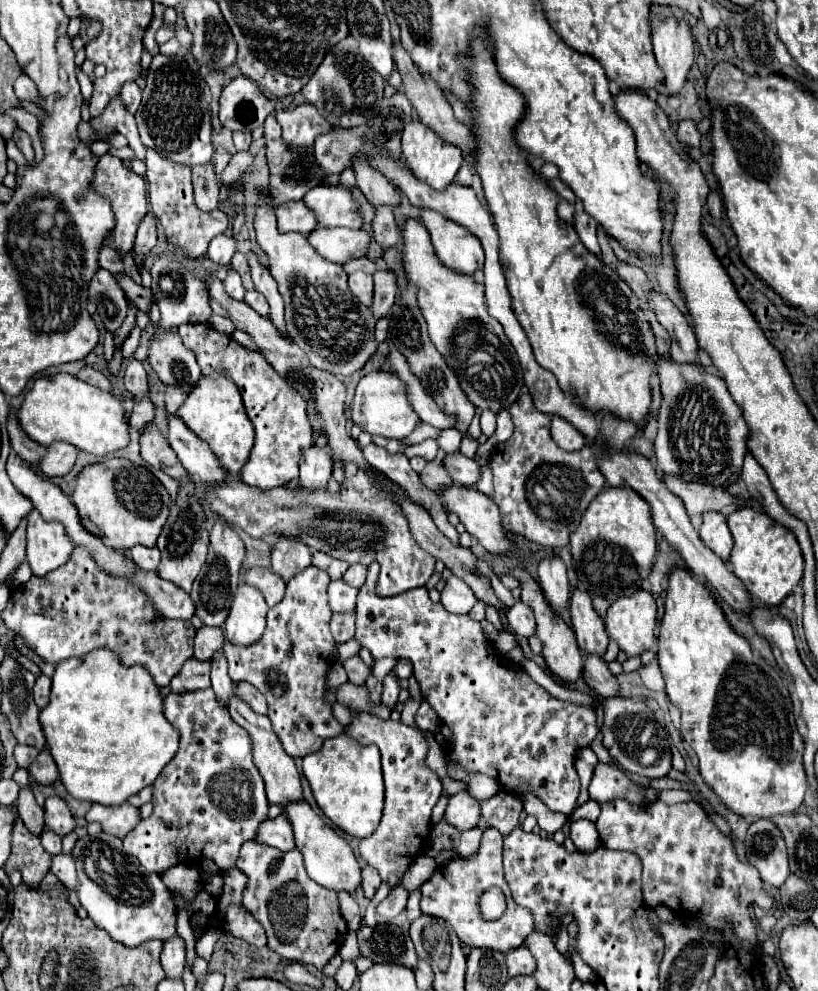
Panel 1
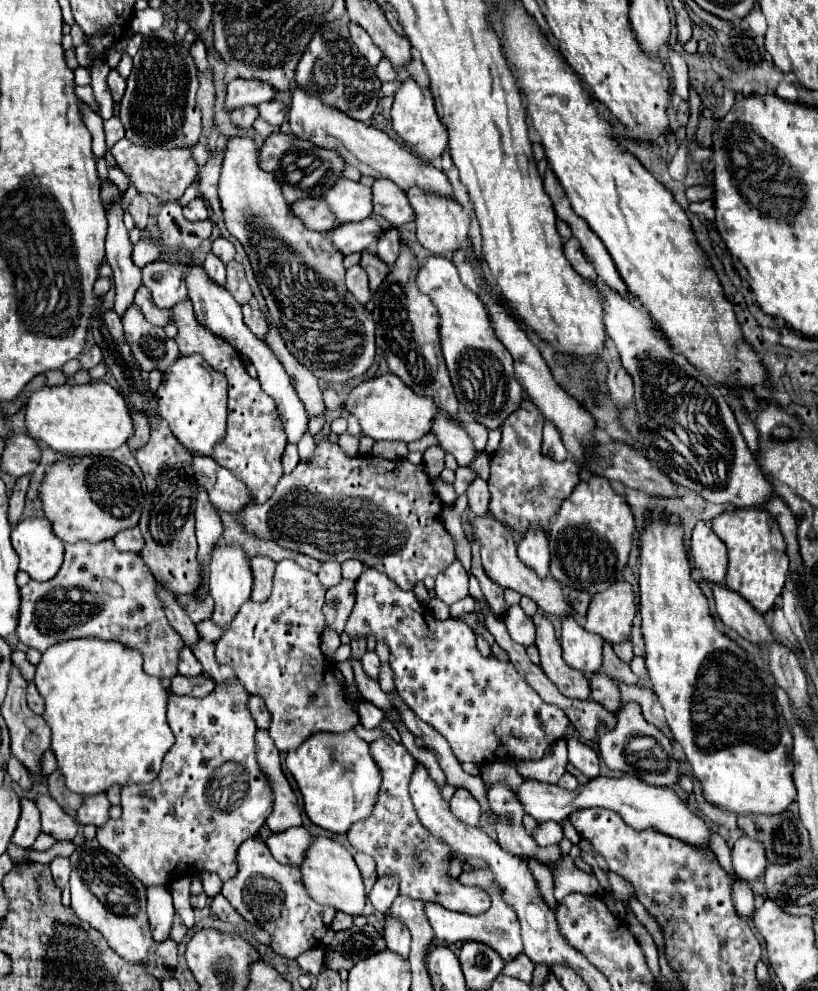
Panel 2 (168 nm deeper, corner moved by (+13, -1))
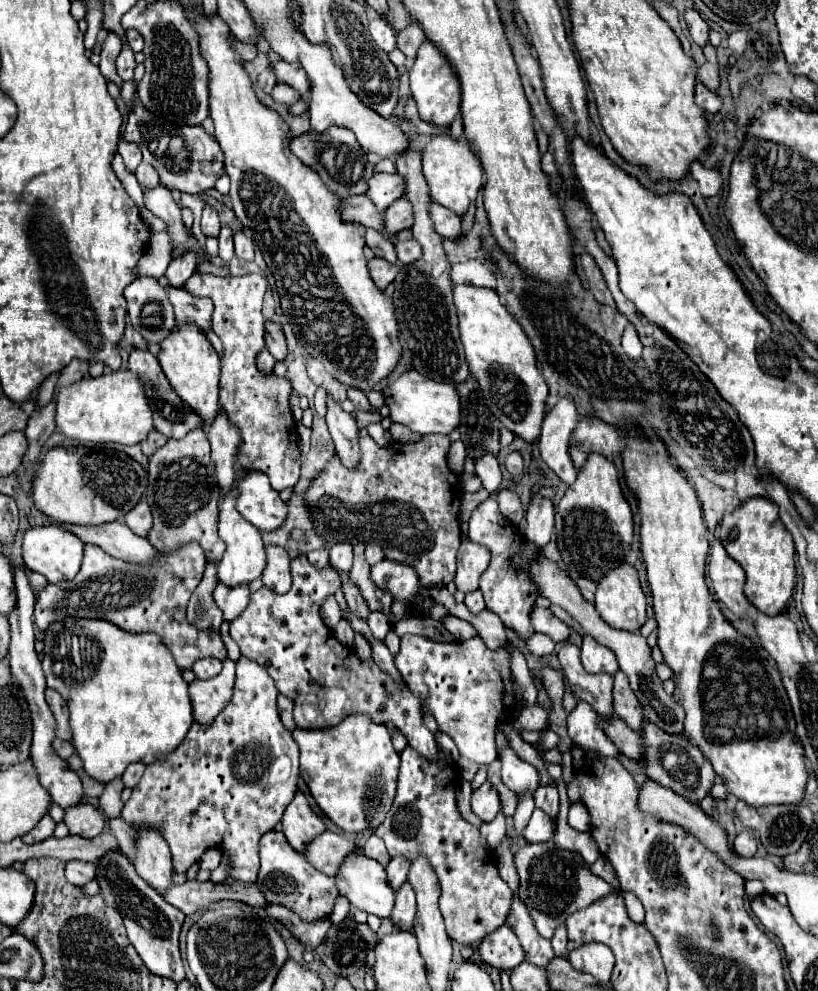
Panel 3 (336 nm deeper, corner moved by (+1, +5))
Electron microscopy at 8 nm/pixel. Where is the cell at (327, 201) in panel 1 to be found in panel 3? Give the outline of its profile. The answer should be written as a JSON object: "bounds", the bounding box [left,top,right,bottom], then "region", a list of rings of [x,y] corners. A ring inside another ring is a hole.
{"bounds":[366,173,404,211],"region":[[[374,173],[372,179],[368,179],[366,197],[376,205],[378,211],[386,211],[390,203],[394,203],[404,193],[404,181],[398,173]]]}

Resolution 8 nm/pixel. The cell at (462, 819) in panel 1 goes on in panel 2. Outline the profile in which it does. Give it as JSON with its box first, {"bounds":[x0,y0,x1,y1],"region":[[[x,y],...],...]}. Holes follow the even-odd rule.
{"bounds":[450,789,482,825],"region":[[[456,789],[454,797],[450,799],[450,809],[460,821],[464,821],[468,825],[480,823],[482,809],[480,809],[478,801],[468,793],[468,789]]]}

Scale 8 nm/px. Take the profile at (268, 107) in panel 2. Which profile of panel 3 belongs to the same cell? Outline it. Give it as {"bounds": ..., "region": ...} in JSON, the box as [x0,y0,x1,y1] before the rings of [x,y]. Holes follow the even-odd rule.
{"bounds":[272,83,300,105],"region":[[[278,83],[274,89],[272,89],[272,99],[276,103],[284,103],[284,105],[294,105],[300,101],[300,95],[296,91],[292,91],[288,85],[282,85]]]}

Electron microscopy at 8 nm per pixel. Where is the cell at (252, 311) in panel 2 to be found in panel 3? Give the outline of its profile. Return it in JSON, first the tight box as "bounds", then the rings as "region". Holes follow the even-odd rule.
{"bounds":[266,321,286,361],"region":[[[266,321],[266,349],[276,357],[276,361],[284,361],[286,357],[286,339],[284,339],[284,331],[280,327],[280,323],[274,321]]]}

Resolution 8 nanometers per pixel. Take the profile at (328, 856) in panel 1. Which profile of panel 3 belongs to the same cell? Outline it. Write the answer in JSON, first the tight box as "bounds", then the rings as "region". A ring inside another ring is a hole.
{"bounds":[334,851,394,917],"region":[[[354,851],[352,855],[348,855],[342,861],[338,873],[334,875],[334,883],[338,887],[338,893],[344,895],[354,909],[360,909],[360,911],[366,911],[366,913],[372,913],[372,915],[378,915],[378,917],[388,917],[392,913],[394,891],[388,887],[386,871],[380,863],[366,857],[364,853]]]}

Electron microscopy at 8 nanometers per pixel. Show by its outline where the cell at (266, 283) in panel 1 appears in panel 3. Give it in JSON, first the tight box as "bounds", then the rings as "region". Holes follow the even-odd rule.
{"bounds":[326,395,360,465],"region":[[[326,395],[326,423],[330,429],[330,435],[336,445],[336,453],[344,463],[356,465],[356,459],[360,457],[360,449],[356,447],[356,437],[358,437],[358,427],[356,419],[352,413],[346,413],[340,403],[334,401],[332,395]]]}

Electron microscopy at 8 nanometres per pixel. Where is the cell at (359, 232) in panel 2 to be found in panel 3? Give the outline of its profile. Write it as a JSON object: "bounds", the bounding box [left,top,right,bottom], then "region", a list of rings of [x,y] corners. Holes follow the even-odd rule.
{"bounds":[384,199,412,233],"region":[[[398,199],[384,211],[384,229],[396,233],[408,227],[412,227],[412,205],[406,199]]]}

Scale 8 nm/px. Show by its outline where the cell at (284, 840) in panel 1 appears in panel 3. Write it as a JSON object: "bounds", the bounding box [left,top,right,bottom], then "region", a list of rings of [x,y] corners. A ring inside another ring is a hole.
{"bounds":[304,831,358,877],"region":[[[324,831],[316,839],[304,845],[304,859],[324,875],[332,877],[346,855],[356,851],[358,845],[352,839],[346,839],[334,831]]]}

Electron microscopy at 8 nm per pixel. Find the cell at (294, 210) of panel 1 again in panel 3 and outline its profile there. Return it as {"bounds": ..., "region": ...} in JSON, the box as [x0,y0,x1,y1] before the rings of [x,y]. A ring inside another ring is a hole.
{"bounds":[338,195,384,233],"region":[[[352,195],[352,197],[340,199],[338,211],[344,223],[360,223],[364,227],[372,227],[384,233],[382,231],[384,217],[380,211],[376,211],[376,207],[372,207],[372,201],[366,195]]]}

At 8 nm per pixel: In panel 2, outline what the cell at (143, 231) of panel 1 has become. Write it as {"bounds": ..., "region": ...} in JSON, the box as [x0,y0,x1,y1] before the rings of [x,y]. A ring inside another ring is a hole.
{"bounds":[130,193,150,231],"region":[[[138,193],[138,195],[132,199],[132,203],[130,203],[130,215],[132,215],[134,221],[136,221],[136,227],[138,227],[140,231],[144,231],[144,229],[146,229],[148,215],[150,215],[150,203],[148,203],[148,199],[146,199],[142,193]]]}

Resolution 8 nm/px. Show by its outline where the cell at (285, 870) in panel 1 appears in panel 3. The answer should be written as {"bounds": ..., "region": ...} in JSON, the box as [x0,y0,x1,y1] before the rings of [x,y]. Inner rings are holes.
{"bounds":[256,831,338,921],"region":[[[268,831],[262,835],[260,861],[262,861],[262,865],[258,871],[256,885],[268,903],[288,907],[302,921],[320,921],[320,919],[330,917],[330,913],[334,909],[334,901],[338,897],[336,885],[324,873],[316,871],[314,867],[308,867],[308,863],[304,863],[302,855],[298,851],[294,851],[290,847],[290,843],[284,839],[282,831]]]}

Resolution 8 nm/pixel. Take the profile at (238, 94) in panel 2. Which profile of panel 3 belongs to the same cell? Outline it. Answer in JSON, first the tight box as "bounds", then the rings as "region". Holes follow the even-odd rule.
{"bounds":[270,59,308,95],"region":[[[280,59],[272,63],[270,69],[274,71],[278,83],[286,83],[292,89],[296,89],[300,95],[308,95],[308,77],[304,75],[304,69],[298,63],[284,63]]]}

